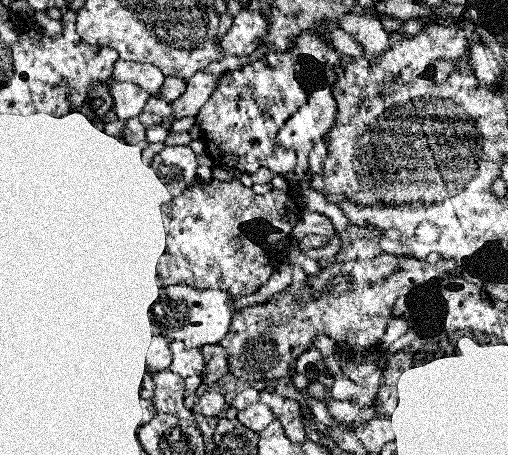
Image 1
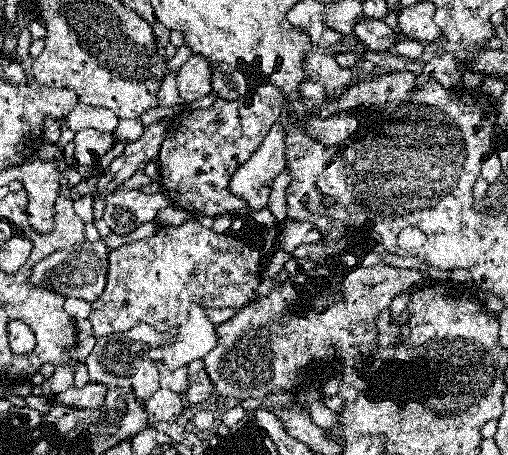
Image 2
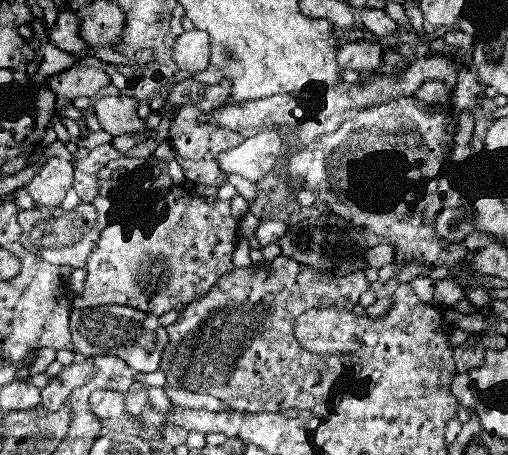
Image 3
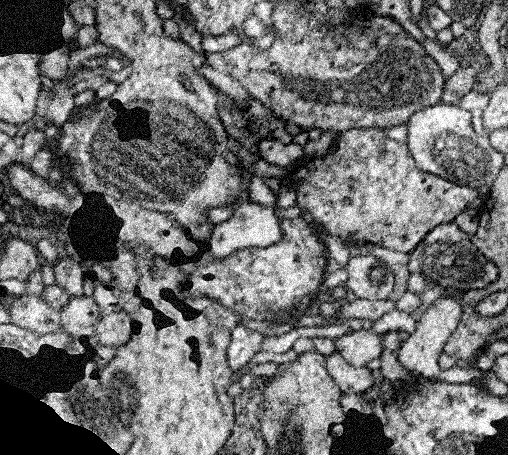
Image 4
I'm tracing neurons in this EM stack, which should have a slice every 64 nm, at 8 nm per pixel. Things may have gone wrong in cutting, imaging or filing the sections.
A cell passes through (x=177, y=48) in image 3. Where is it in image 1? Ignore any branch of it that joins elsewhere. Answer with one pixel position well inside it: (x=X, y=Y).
(x=249, y=28)

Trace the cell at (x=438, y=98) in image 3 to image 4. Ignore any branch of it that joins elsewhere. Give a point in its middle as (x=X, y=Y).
(x=41, y=165)

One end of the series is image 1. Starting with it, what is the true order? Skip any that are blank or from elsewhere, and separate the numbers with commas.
1, 2, 4, 3

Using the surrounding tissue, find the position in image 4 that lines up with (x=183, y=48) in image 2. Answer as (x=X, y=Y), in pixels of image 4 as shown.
(x=231, y=379)

